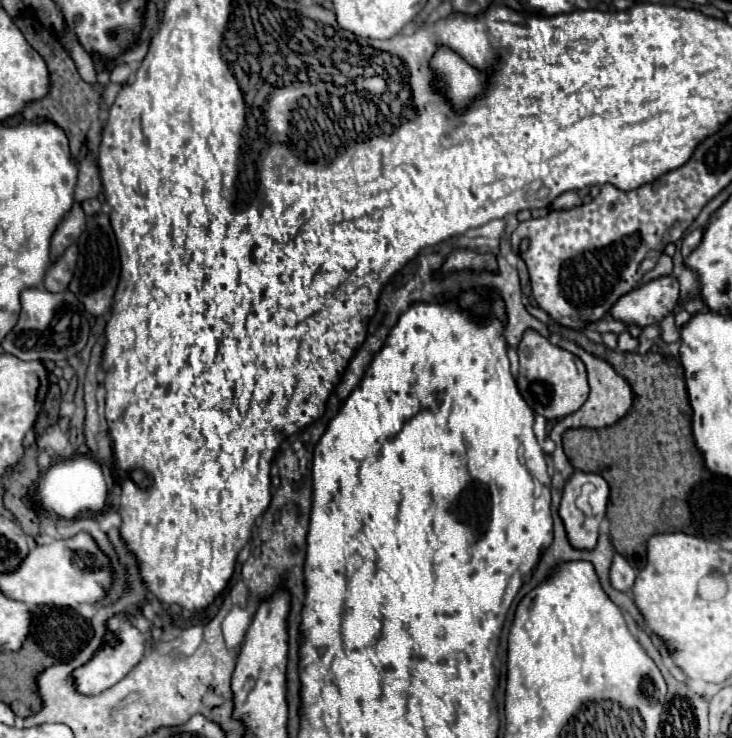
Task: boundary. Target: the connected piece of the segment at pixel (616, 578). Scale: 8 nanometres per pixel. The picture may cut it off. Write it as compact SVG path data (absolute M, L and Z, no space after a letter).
M615 553L613 557L611 569L609 569L609 581L611 581L611 587L617 591L629 591L635 581L635 569L619 553Z

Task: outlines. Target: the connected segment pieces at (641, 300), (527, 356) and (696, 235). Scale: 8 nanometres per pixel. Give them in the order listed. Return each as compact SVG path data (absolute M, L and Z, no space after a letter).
M673 275L659 277L641 287L635 287L631 293L621 297L611 309L611 317L621 319L631 325L653 325L661 323L669 313L673 313L679 301L679 283Z
M525 331L519 343L519 373L517 373L517 389L527 401L527 405L547 421L563 419L575 413L581 403L585 403L589 395L585 365L579 357L551 345L545 337L535 331Z
M697 229L697 231L689 233L689 235L685 235L683 245L681 245L681 255L687 257L687 255L689 255L697 245L699 245L699 241L701 241L701 229Z

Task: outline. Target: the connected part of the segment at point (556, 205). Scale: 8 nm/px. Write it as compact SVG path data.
M567 191L563 195L559 195L553 203L551 203L551 209L555 211L565 211L565 209L573 209L573 207L579 207L581 205L581 199L575 191Z

